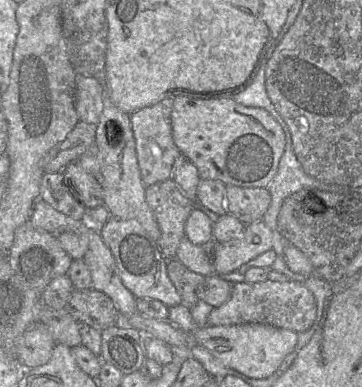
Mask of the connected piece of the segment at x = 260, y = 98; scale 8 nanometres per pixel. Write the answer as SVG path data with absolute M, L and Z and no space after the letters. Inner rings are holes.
M263 62L256 77L252 83L243 91L239 92L232 99L246 107L262 108L266 110L280 125L281 128L288 128L281 116L274 109L265 87L265 71L266 63Z

